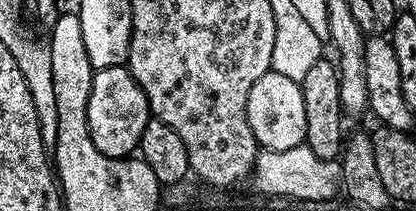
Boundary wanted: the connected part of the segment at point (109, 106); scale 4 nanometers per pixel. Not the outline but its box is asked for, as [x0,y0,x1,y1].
[87,65,150,157]

